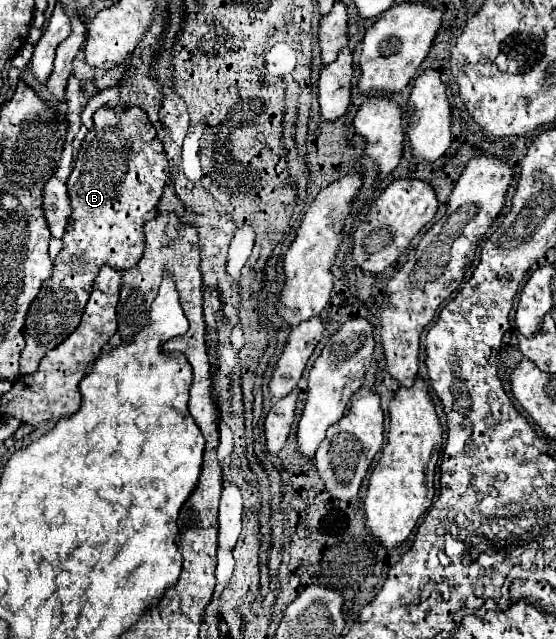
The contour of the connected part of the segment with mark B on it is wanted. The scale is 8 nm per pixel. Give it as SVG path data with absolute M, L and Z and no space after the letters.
M104 105L94 113L94 129L86 133L82 147L74 161L74 171L68 179L68 195L74 207L72 225L68 225L68 231L62 239L64 247L54 261L52 277L44 281L40 295L34 299L26 315L26 327L24 327L26 349L22 351L22 357L20 357L22 375L34 373L42 357L50 349L58 347L78 327L82 311L92 291L92 283L102 265L110 265L116 271L124 271L124 269L134 267L140 261L144 253L144 223L154 211L154 207L158 205L158 199L162 197L168 171L170 167L168 167L164 147L160 139L156 137L156 129L152 127L144 109L128 107L122 111L114 111L112 107Z

